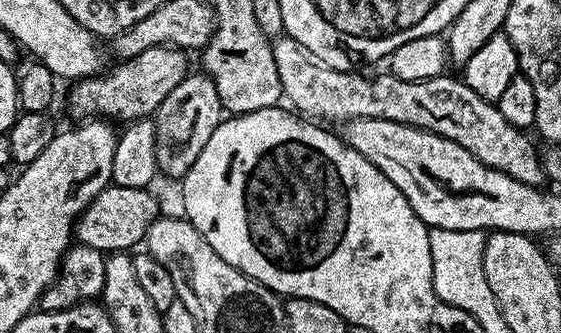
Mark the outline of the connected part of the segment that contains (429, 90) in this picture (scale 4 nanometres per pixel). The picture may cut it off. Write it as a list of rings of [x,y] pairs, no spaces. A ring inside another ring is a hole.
[[[288,37],[278,38],[273,43],[273,56],[275,69],[279,69],[282,96],[287,103],[289,99],[288,106],[294,112],[317,121],[363,117],[399,121],[403,125],[447,137],[463,145],[463,149],[467,149],[467,153],[474,155],[483,165],[535,187],[533,179],[537,179],[537,170],[543,166],[543,159],[525,136],[528,134],[522,128],[511,125],[511,121],[499,113],[496,102],[479,97],[475,89],[465,84],[464,78],[452,79],[452,74],[446,73],[423,81],[403,81],[391,73],[368,79],[365,75],[357,75],[361,73],[356,70],[340,71],[325,67],[322,71],[320,66],[314,65],[311,49]]]

